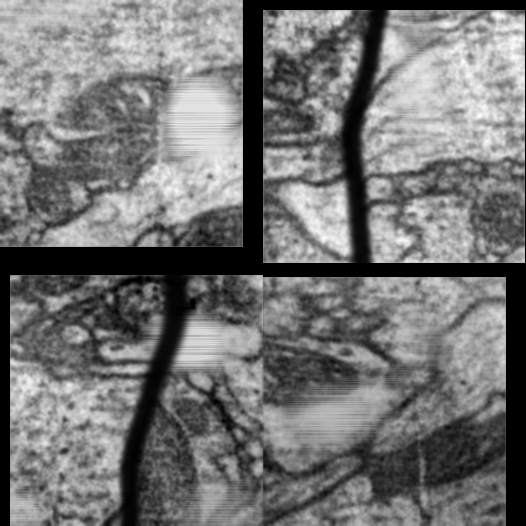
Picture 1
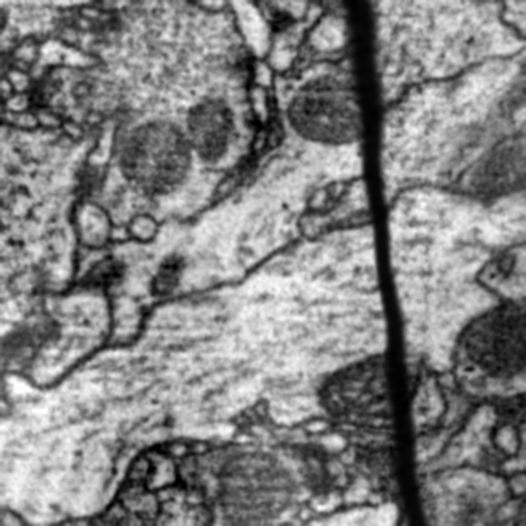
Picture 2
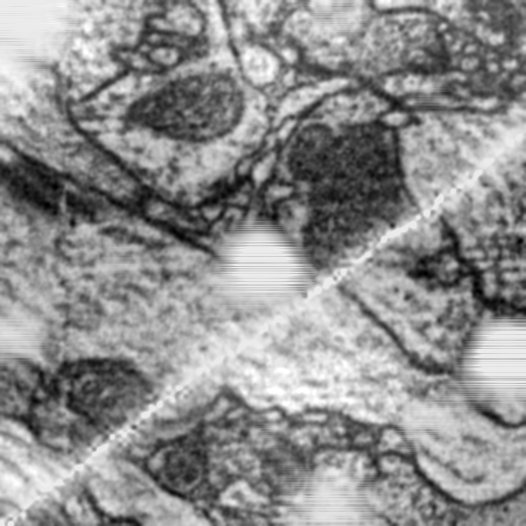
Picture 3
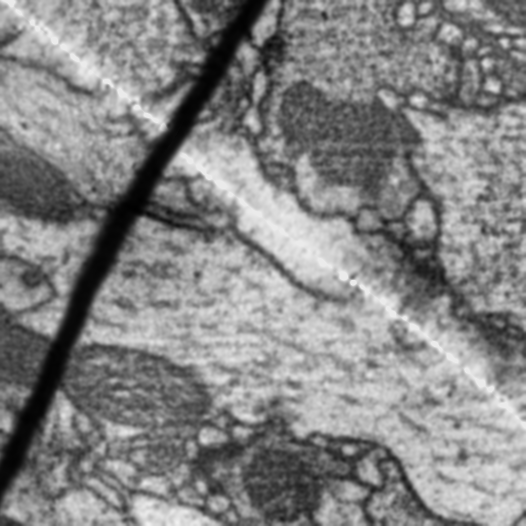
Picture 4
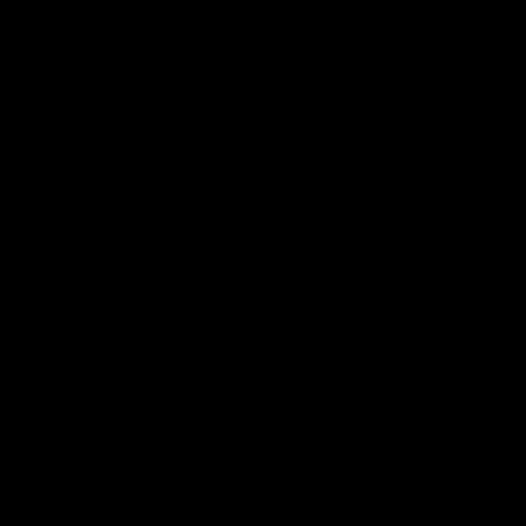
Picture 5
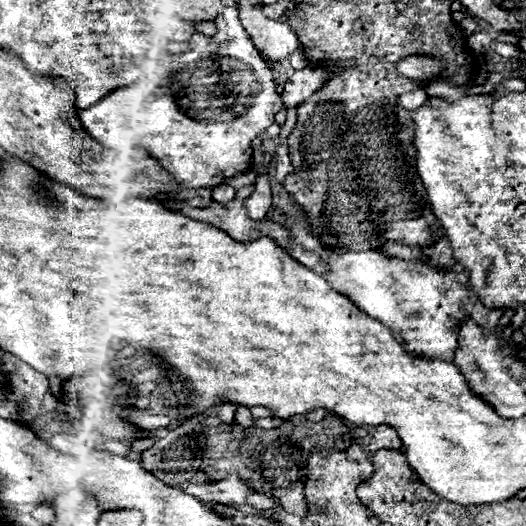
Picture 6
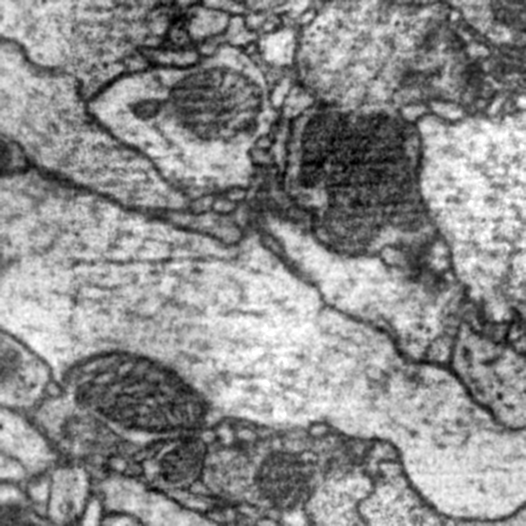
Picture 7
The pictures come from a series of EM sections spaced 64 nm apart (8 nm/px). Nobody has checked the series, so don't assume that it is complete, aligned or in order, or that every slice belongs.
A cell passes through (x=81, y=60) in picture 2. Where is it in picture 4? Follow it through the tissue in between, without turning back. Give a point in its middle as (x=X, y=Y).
(x=450, y=33)

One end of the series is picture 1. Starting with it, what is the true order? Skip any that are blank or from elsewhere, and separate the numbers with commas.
1, 3, 6, 7, 4, 2

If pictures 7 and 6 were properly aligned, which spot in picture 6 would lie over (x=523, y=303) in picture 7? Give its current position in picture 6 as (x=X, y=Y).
(x=525, y=291)

